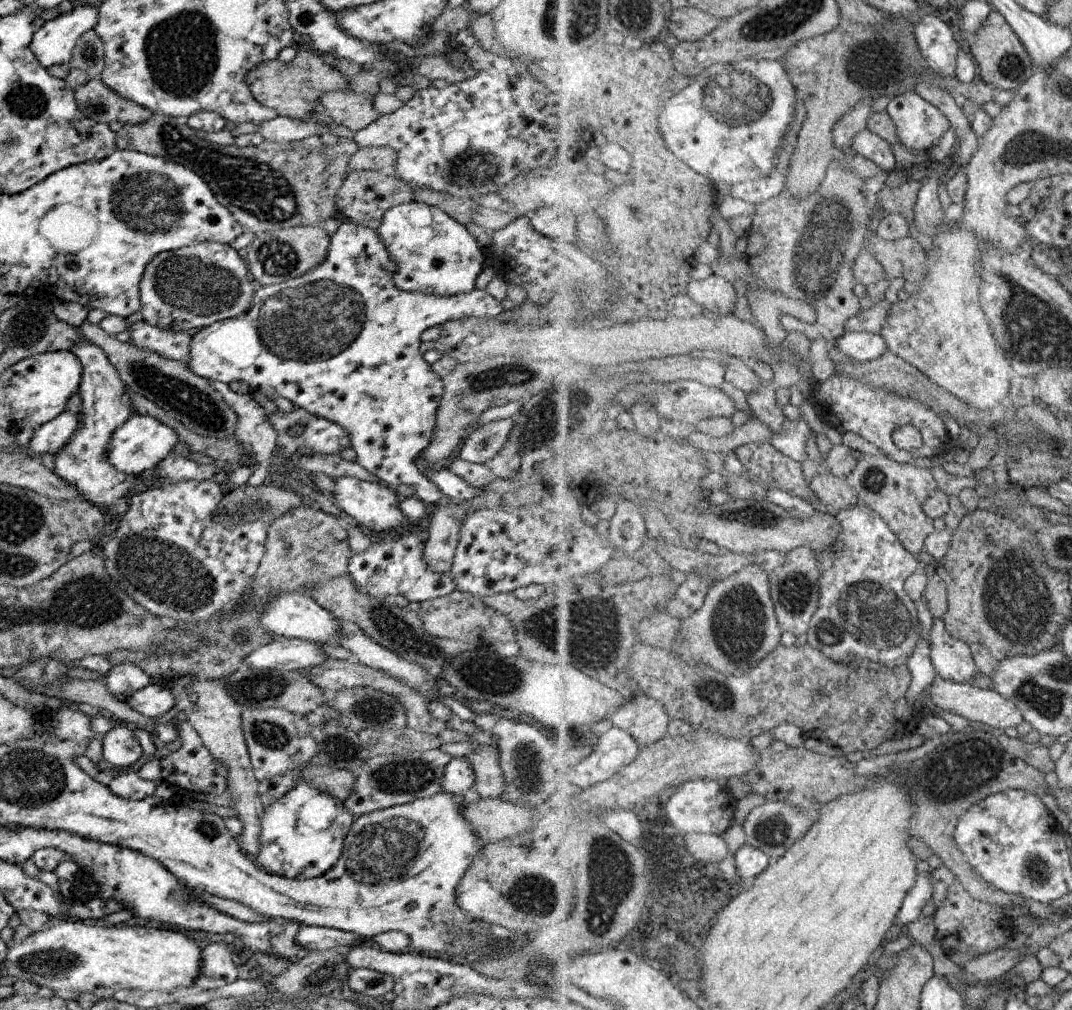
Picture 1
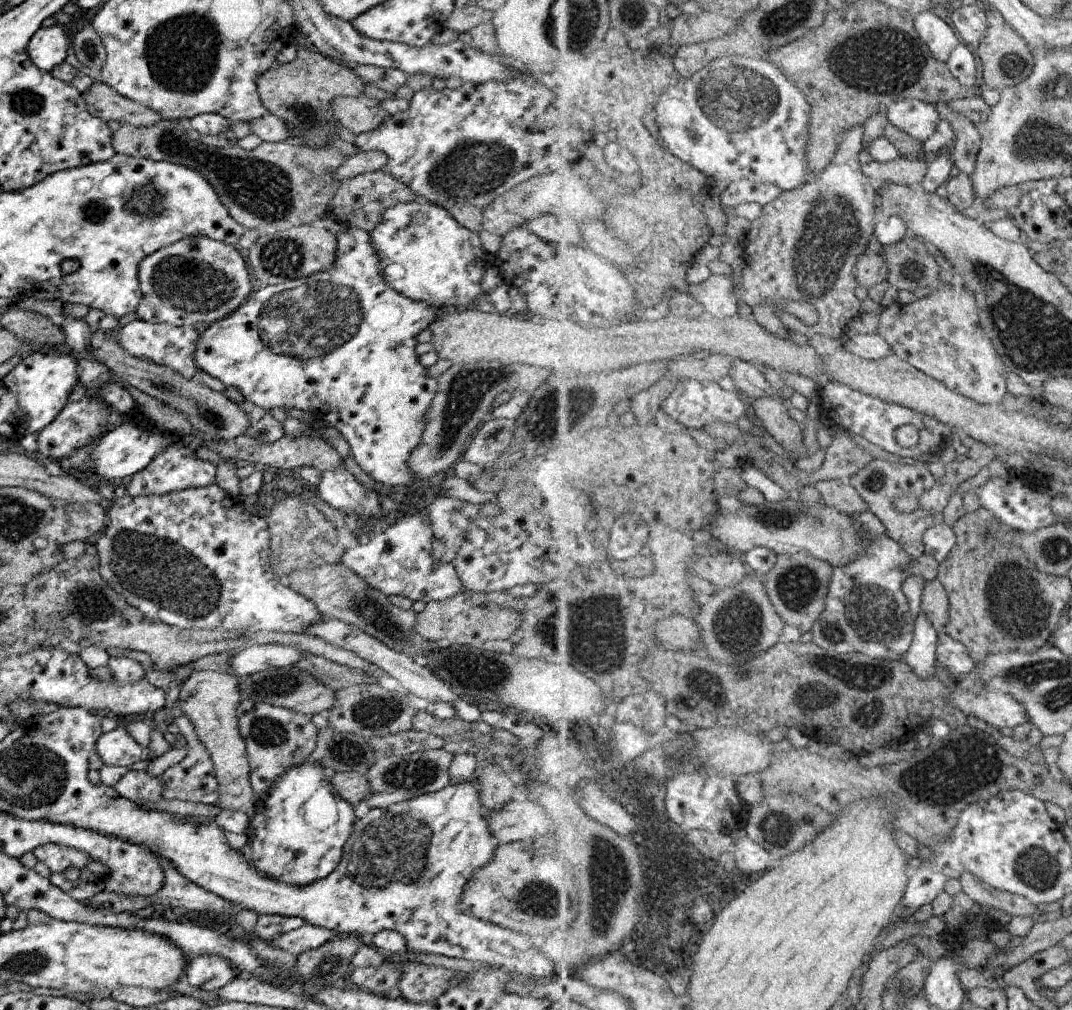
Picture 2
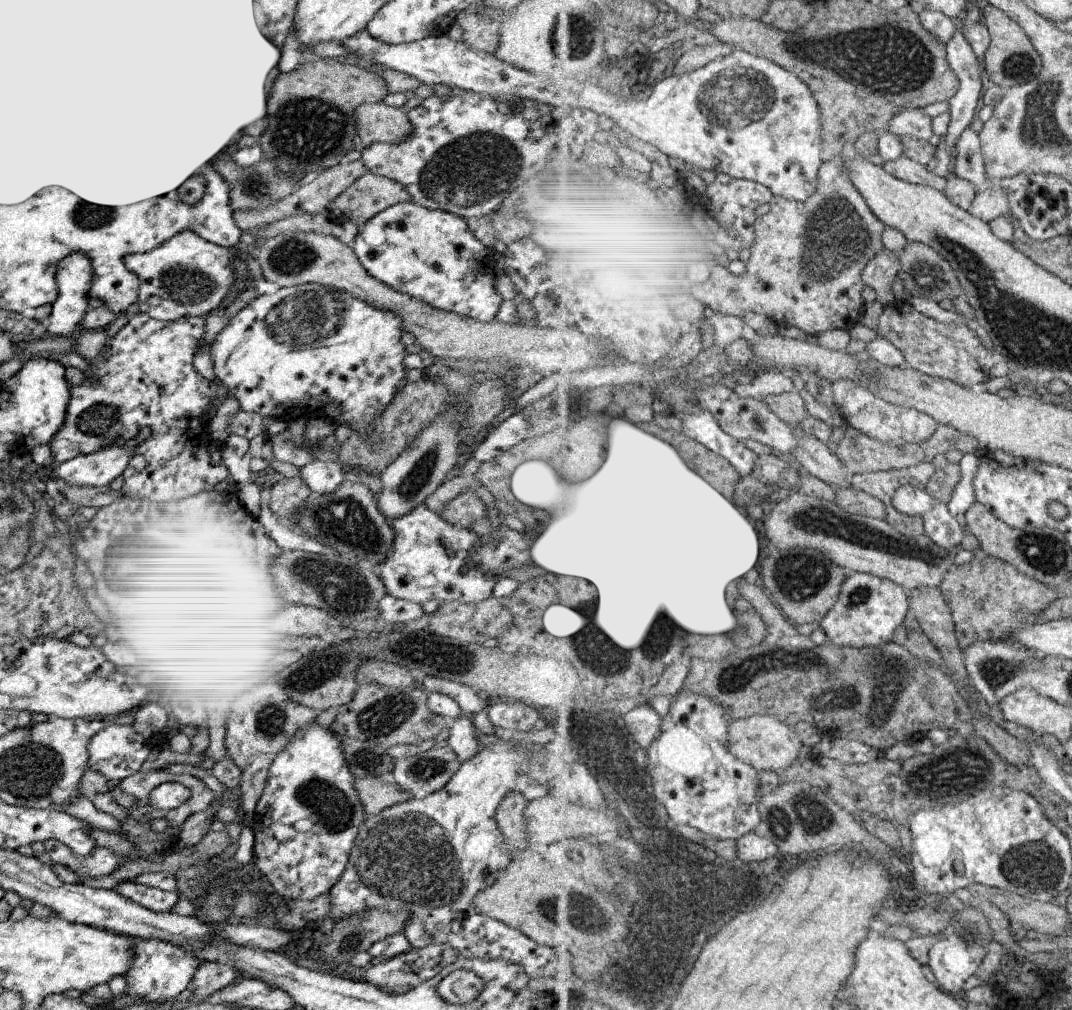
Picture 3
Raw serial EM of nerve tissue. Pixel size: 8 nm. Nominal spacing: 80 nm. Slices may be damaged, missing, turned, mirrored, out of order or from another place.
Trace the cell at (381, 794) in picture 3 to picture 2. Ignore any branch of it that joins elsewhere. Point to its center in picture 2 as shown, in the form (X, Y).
(350, 786)

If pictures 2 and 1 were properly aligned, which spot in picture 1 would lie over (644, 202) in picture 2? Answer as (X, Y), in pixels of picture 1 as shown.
(644, 202)

